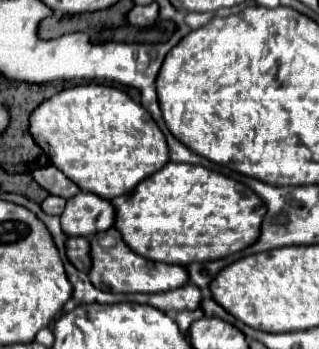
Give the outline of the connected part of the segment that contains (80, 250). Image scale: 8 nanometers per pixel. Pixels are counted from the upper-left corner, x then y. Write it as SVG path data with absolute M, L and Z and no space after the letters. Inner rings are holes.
M67 238L67 258L79 270L91 268L91 244L89 238Z

